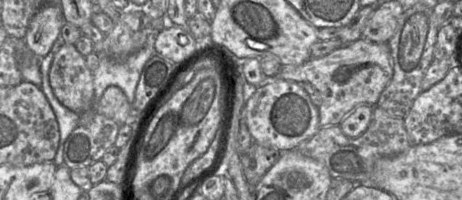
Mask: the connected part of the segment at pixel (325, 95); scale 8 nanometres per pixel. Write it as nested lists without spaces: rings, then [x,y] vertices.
[[[361,37],[352,43],[343,45],[324,57],[310,58],[299,66],[283,67],[277,77],[288,81],[313,85],[322,96],[322,104],[318,108],[320,127],[339,125],[358,105],[377,106],[380,94],[393,77],[392,56],[388,43],[375,43]]]

